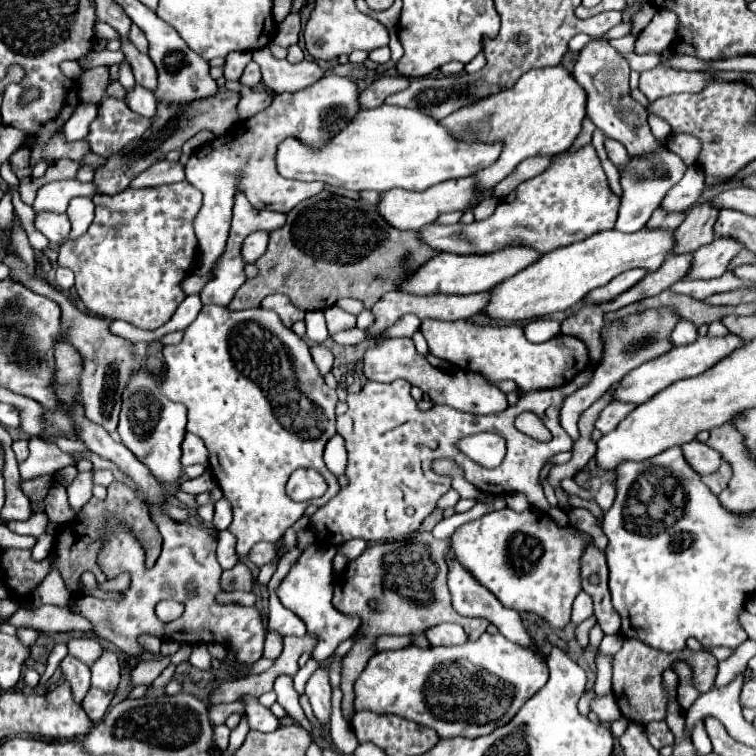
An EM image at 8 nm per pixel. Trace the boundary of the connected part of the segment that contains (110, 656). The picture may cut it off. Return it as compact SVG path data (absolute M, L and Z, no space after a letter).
M103 651L101 657L91 665L91 673L93 673L91 685L99 687L103 691L113 691L113 689L117 689L119 679L121 679L119 671L121 671L121 667L117 661L117 653Z

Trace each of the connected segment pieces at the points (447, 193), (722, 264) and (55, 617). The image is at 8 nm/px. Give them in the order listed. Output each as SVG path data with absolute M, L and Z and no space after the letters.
M473 177L437 183L425 191L419 191L419 193L405 191L405 189L389 189L389 191L381 193L381 201L377 203L377 213L395 229L419 231L421 227L433 223L441 213L467 209L469 201L473 201L475 197L477 197L477 193L475 193L475 179Z
M715 238L713 243L697 249L693 253L691 267L685 275L687 281L695 279L715 279L727 271L729 261L741 251L743 245L730 238Z
M39 607L35 611L23 611L19 609L15 615L11 615L5 623L11 623L13 627L35 627L45 633L89 633L91 623L85 621L81 615L71 613L67 607Z

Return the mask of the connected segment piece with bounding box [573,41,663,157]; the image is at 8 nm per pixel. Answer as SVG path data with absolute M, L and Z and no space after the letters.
M591 41L581 53L575 63L575 81L587 91L587 117L605 133L605 137L611 137L627 149L629 157L641 157L651 155L659 147L663 147L663 141L659 141L649 125L643 105L635 103L629 97L629 65L613 47L609 47L607 41Z

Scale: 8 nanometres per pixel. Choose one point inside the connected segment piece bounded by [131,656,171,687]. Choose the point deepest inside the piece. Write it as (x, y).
(146, 671)

